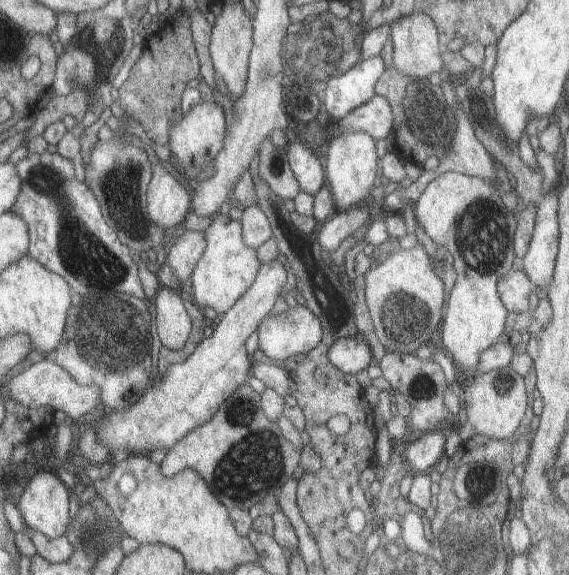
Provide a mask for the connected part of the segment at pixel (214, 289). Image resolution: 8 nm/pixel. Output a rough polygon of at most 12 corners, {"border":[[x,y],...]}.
{"border":[[215,215],[193,271],[191,301],[219,317],[263,261],[243,223]]}

